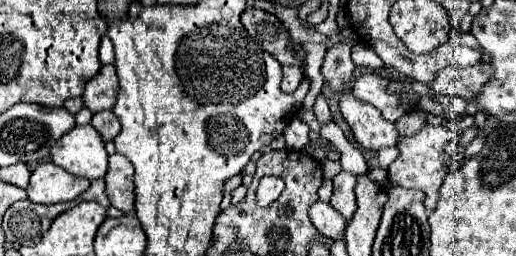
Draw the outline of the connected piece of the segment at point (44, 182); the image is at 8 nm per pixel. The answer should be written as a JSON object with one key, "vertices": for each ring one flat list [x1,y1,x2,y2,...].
{"vertices":[[43,162,33,170,27,194,35,204,59,204,79,198,89,184,87,178,73,176,53,162]]}

